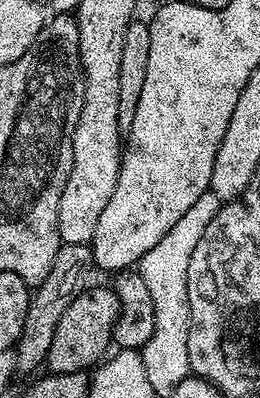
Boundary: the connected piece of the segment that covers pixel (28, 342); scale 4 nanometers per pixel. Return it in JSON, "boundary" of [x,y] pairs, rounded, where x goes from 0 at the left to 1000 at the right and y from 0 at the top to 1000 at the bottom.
{"boundary":[[[235,613],[223,641],[208,641],[208,671],[192,671],[192,691],[158,716],[135,719],[123,736],[123,759],[100,781],[100,822],[85,822],[77,859],[62,864],[62,935],[135,940],[150,917],[165,920],[185,902],[192,862],[208,854],[208,832],[223,824],[223,802],[254,784],[254,771],[315,741],[315,731],[354,724],[377,678],[369,653],[354,638],[350,613],[254,616]]]}

